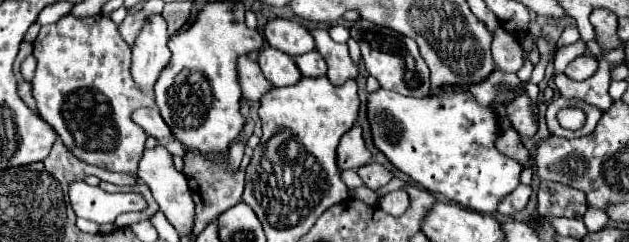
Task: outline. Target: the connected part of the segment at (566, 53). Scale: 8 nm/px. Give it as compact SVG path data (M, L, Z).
M577 40L575 44L569 44L569 46L559 48L557 54L555 54L555 58L553 58L555 70L557 70L557 72L563 72L563 70L567 68L567 64L569 64L571 60L575 60L577 56L585 54L585 50L587 50L587 44L585 44L583 40Z

